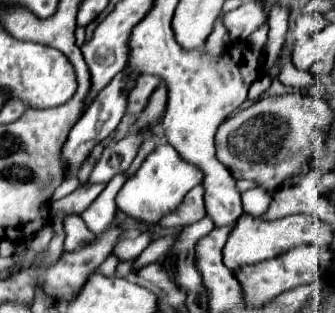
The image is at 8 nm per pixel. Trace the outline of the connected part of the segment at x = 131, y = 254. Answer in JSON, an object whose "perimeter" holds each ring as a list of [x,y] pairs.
{"perimeter":[[[146,232],[136,236],[134,239],[124,237],[118,242],[113,253],[120,262],[136,260],[148,244],[150,244],[150,234],[146,234]]]}

